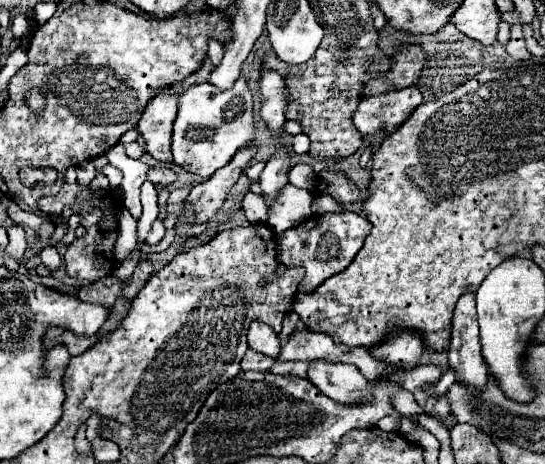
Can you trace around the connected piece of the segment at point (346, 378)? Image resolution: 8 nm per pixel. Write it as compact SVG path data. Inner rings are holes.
M310 362L308 364L308 380L322 390L334 402L358 402L358 398L366 398L366 378L358 374L358 370L350 364L340 362Z

